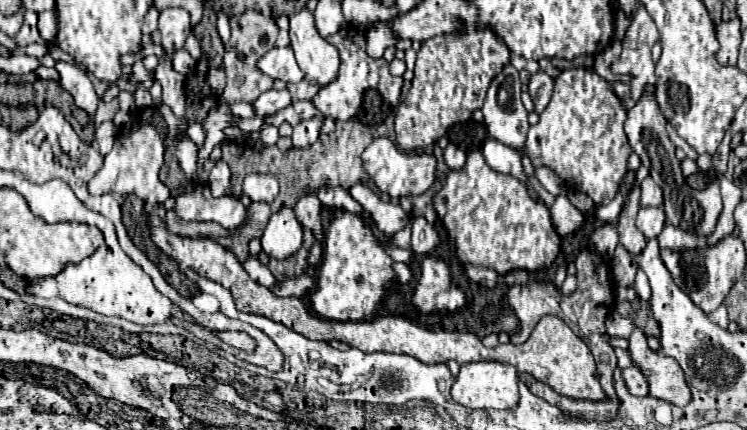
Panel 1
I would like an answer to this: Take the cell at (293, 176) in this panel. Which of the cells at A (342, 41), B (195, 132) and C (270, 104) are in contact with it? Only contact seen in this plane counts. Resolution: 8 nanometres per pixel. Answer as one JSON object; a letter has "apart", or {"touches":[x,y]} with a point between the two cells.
{"A":{"touches":[346,120]},"B":"apart","C":"apart"}

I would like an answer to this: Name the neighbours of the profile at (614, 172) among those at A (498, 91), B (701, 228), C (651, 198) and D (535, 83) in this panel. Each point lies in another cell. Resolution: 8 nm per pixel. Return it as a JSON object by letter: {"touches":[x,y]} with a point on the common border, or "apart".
{"A":{"touches":[525,151]},"B":{"touches":[626,134]},"C":"apart","D":{"touches":[550,98]}}

